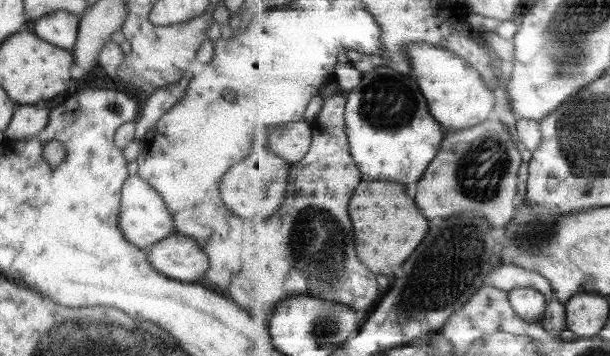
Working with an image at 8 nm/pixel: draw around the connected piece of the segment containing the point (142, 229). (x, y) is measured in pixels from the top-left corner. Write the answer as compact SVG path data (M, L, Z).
M131 175L122 185L122 198L119 212L119 225L124 239L139 250L147 250L153 244L167 238L175 231L173 214L163 201L158 191L155 191L139 175Z

